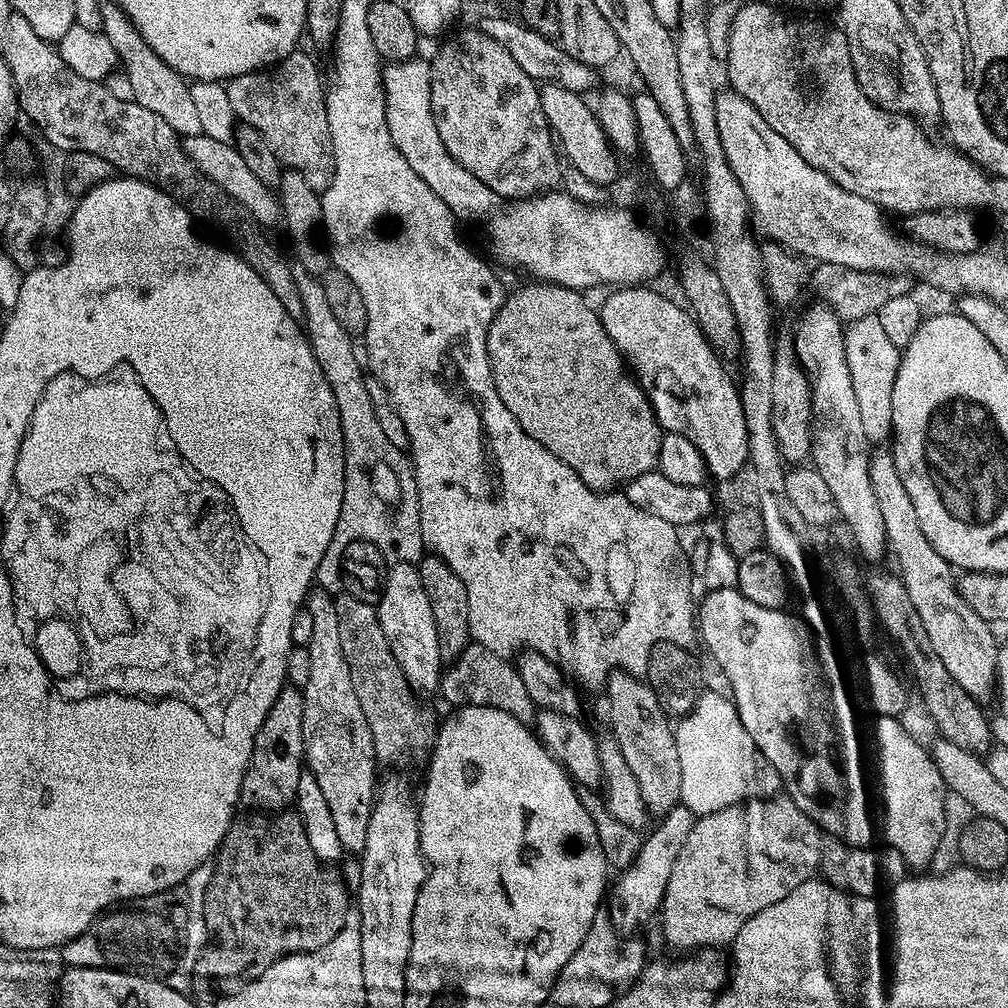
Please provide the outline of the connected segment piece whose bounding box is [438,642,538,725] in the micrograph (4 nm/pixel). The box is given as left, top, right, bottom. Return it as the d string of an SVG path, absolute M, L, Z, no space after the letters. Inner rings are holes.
M475 642L469 643L468 647L443 669L438 692L439 695L444 695L445 702L452 704L451 706L473 704L506 710L506 714L514 714L514 718L526 725L535 721L538 711L530 694L526 694L526 685L522 683L522 678L518 678L515 663Z

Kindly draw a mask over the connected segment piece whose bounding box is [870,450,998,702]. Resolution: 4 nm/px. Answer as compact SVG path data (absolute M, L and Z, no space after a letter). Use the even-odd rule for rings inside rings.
M891 451L872 452L870 482L874 482L874 494L882 510L882 523L886 526L891 555L896 555L898 575L904 581L906 594L910 594L914 610L922 614L922 623L926 626L926 634L934 651L938 658L942 658L950 678L954 678L954 682L958 682L958 686L962 686L962 690L966 690L966 694L970 694L977 702L984 702L996 690L998 639L992 633L995 632L993 625L978 618L978 614L966 606L962 594L956 589L957 573L946 562L946 558L934 550L930 538L926 538L918 522L918 514L914 511L914 502L910 502L910 494L906 494L902 478L898 478L898 466L894 466Z

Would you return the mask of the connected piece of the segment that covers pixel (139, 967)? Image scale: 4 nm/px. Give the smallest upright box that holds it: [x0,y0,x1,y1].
[60,887,188,978]

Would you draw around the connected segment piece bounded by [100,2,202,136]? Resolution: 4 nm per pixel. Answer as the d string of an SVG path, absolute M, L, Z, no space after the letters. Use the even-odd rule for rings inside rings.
M115 2L100 4L100 27L107 40L107 47L114 53L115 59L116 56L120 59L119 67L130 80L138 106L145 106L146 110L153 111L181 136L201 135L201 122L191 97L189 81L170 66L166 66L166 62L162 62L162 58L158 58L158 54L150 50L150 42L146 42L146 38L138 34L134 22L130 22L128 15Z

